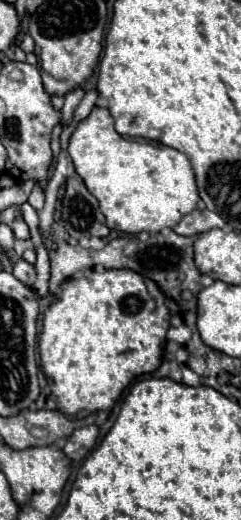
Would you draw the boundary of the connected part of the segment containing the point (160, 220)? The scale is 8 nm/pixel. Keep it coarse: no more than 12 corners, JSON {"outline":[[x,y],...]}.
{"outline":[[107,108],[67,150],[107,226],[175,228],[199,202],[189,158],[117,134]]}

